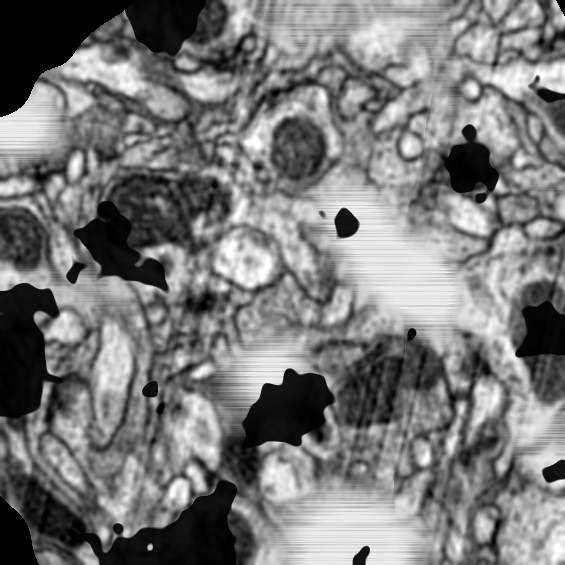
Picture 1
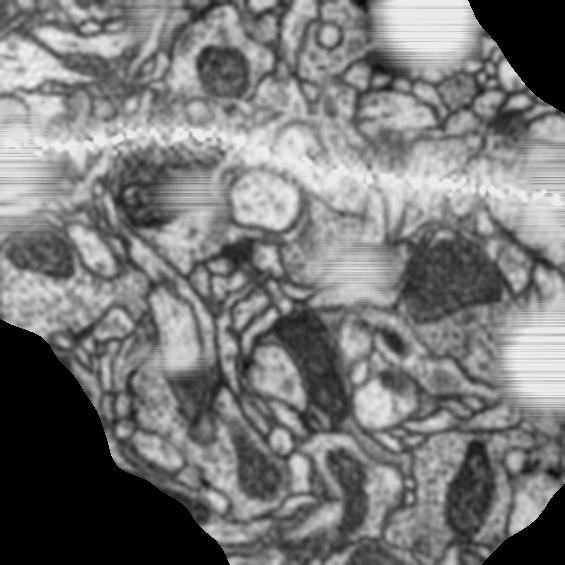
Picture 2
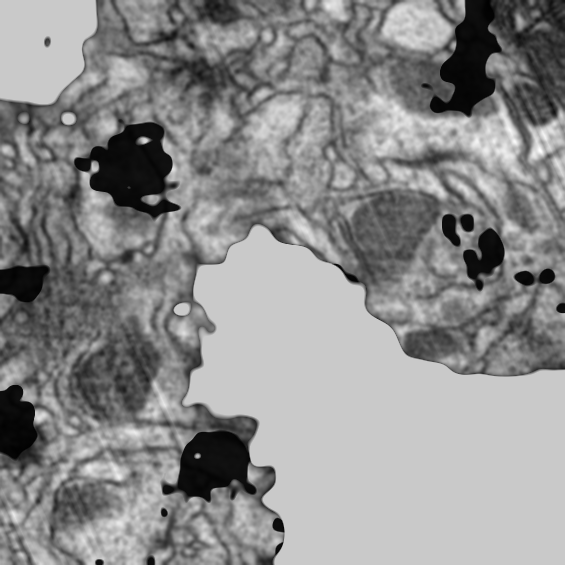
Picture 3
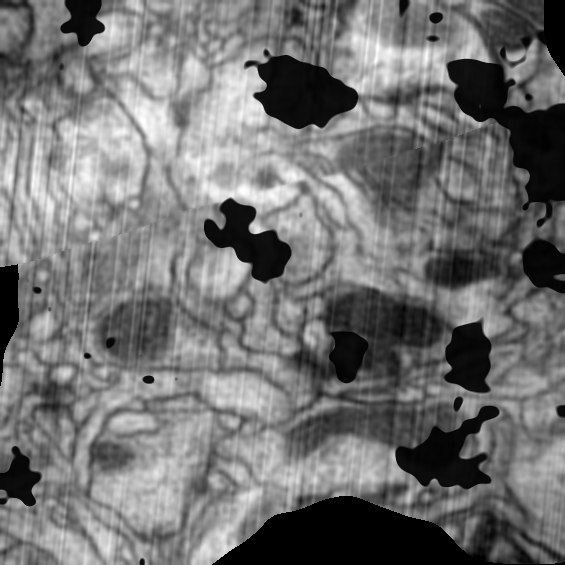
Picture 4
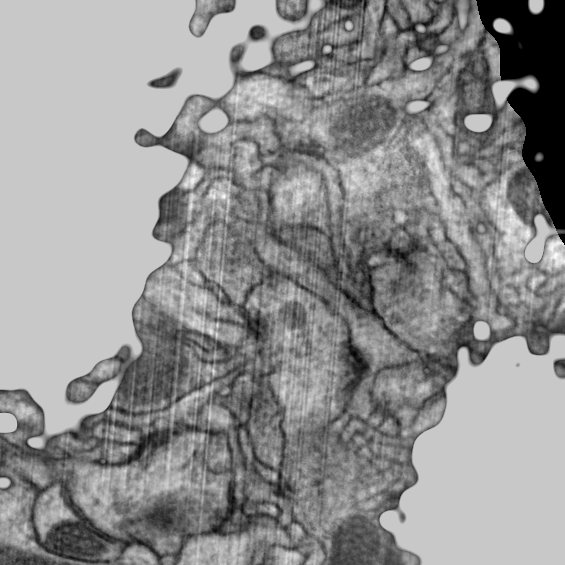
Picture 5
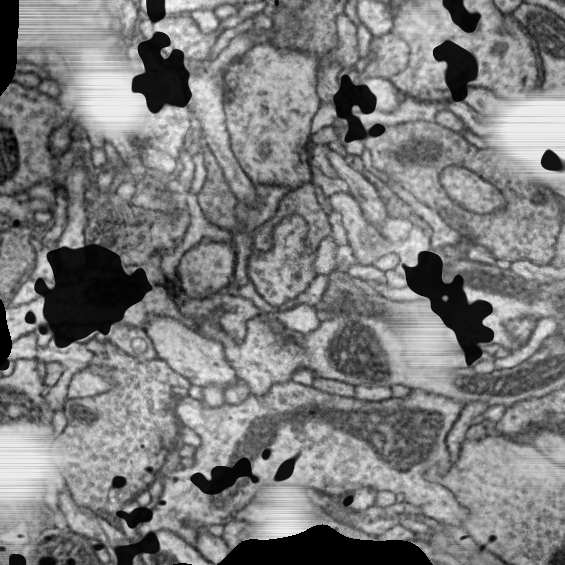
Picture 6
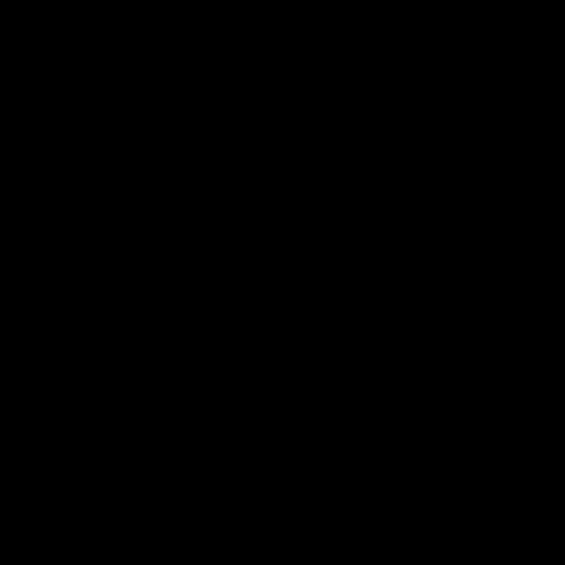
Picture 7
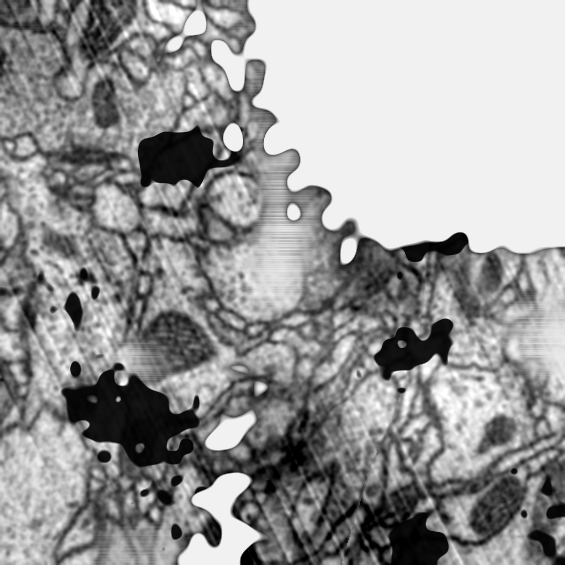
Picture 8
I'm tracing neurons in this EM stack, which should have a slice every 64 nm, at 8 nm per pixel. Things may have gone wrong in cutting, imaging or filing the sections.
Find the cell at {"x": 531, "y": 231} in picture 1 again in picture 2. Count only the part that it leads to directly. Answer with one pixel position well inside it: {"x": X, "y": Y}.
{"x": 486, "y": 107}

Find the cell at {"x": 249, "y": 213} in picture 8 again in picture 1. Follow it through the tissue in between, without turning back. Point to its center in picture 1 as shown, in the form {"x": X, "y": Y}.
{"x": 247, "y": 258}

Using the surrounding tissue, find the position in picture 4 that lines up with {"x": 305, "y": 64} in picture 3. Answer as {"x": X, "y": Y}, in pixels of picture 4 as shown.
{"x": 276, "y": 8}

